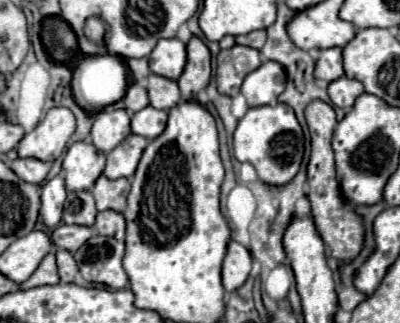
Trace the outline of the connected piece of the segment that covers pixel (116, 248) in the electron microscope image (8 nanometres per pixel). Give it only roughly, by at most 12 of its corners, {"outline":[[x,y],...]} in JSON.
{"outline":[[94,235],[74,259],[90,283],[128,287],[124,243]]}

